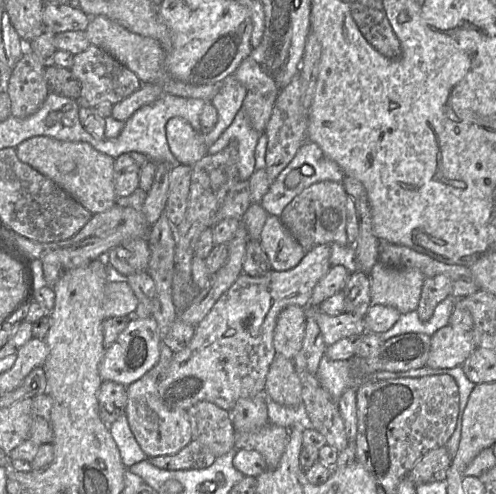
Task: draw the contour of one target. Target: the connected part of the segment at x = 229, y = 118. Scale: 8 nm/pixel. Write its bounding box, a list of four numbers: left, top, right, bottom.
[204,74,246,148]

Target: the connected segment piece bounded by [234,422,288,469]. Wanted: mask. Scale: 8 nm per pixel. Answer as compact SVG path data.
M268 423L253 432L235 431L235 449L256 450L261 453L269 469L274 469L285 450L288 430L273 423Z

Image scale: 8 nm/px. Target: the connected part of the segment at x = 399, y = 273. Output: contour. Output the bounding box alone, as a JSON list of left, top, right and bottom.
[369,261,425,315]

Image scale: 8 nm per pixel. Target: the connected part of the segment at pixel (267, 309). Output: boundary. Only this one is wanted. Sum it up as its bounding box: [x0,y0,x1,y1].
[158,244,331,411]

